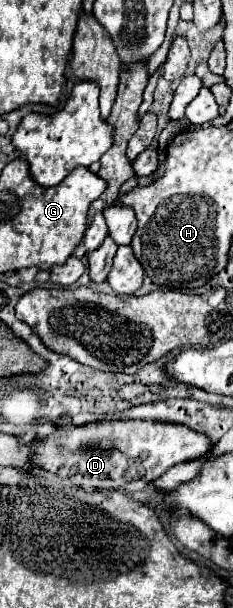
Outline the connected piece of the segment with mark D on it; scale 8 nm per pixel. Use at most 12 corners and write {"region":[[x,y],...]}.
{"region":[[99,421],[43,437],[33,465],[119,489],[205,457],[179,423]]}

